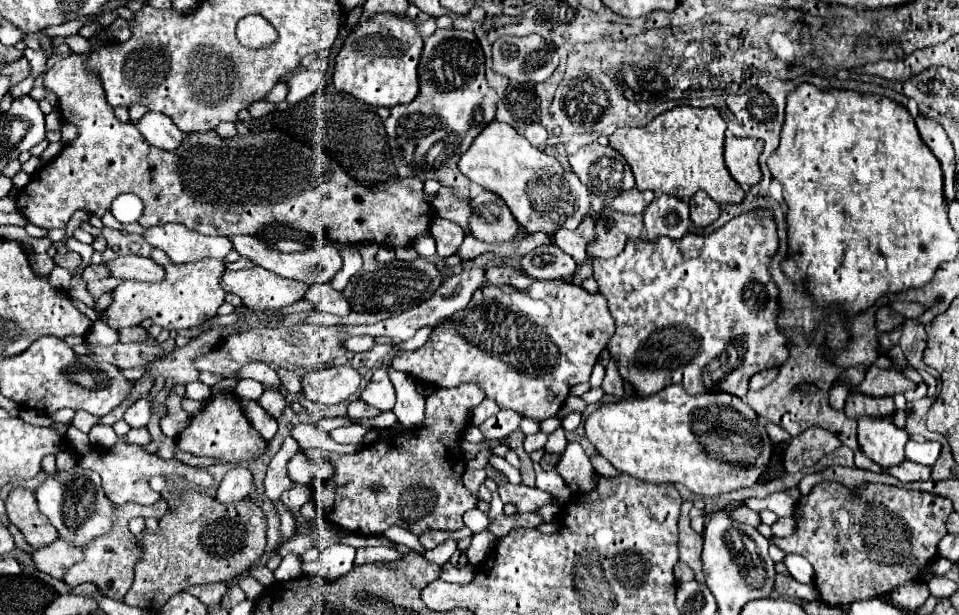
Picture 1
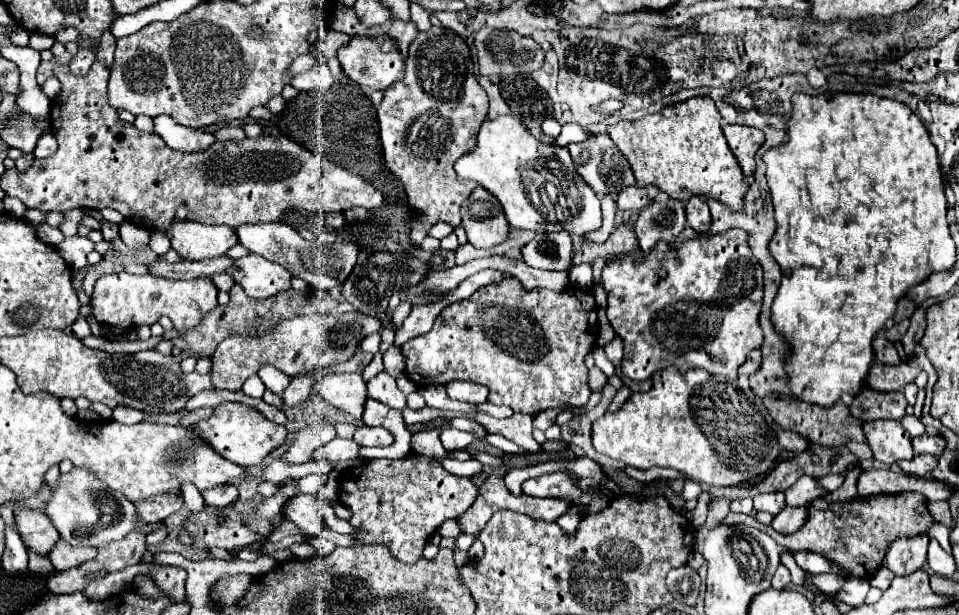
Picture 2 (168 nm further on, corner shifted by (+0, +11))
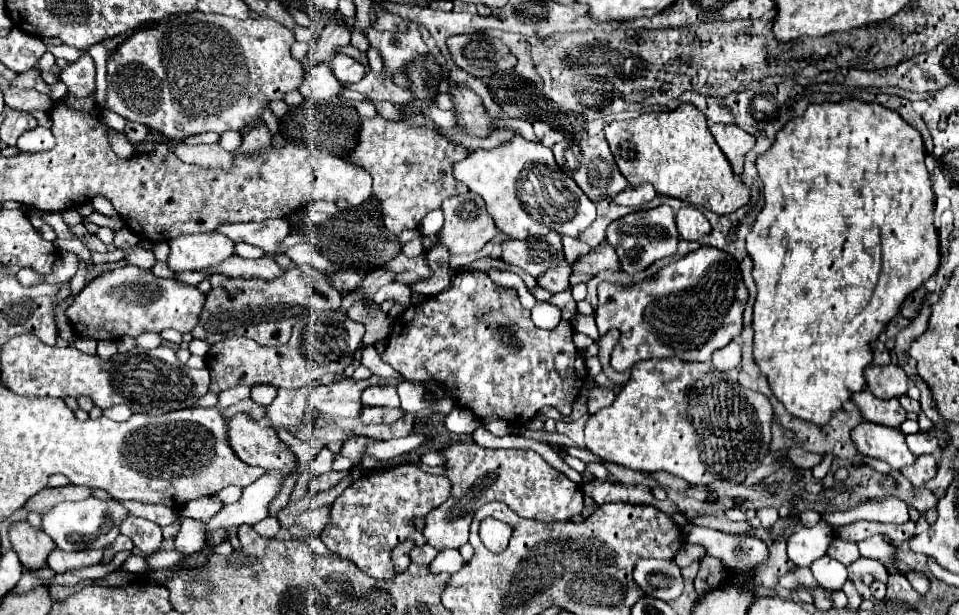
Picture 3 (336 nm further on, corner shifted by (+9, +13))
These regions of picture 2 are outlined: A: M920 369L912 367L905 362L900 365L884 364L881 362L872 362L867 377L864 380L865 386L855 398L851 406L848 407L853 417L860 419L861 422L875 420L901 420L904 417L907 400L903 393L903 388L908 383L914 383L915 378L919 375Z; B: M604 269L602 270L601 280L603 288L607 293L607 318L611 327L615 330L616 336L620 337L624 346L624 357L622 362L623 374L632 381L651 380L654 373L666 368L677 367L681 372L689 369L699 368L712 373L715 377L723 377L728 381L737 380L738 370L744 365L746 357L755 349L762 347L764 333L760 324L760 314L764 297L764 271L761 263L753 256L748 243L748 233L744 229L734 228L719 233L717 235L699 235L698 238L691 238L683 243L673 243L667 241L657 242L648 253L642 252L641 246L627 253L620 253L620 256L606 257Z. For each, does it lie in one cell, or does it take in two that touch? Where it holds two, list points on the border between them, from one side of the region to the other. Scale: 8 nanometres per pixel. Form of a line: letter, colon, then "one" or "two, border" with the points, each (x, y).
A: two, border (865, 385), (879, 391), (898, 390), (902, 392)
B: one

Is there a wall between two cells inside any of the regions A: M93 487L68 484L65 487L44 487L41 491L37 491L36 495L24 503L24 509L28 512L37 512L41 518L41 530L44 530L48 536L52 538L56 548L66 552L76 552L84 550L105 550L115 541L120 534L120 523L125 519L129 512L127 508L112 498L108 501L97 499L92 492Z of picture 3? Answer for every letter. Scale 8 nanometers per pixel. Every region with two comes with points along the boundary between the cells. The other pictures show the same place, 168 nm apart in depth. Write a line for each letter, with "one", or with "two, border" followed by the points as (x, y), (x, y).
A: two, border (92, 495), (82, 499), (78, 498), (75, 501), (58, 502), (40, 517)

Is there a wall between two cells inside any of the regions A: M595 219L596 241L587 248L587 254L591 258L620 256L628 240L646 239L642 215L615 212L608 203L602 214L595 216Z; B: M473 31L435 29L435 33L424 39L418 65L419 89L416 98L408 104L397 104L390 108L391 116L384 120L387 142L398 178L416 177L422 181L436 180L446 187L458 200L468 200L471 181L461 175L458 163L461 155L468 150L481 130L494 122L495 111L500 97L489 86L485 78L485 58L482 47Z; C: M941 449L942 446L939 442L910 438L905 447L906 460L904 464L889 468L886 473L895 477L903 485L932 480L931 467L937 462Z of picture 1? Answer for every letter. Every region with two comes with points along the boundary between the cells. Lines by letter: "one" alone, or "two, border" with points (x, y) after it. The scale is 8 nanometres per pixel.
A: one
B: one
C: two, border (906, 460), (923, 463), (930, 467)

